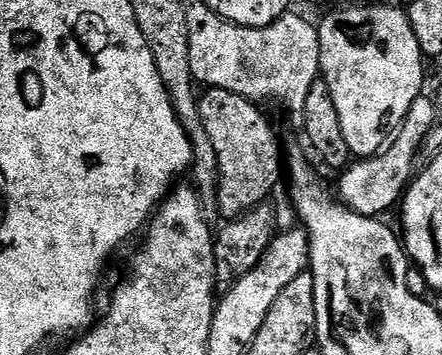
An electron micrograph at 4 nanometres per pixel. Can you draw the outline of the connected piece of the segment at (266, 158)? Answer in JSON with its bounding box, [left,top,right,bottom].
[198,88,284,220]

